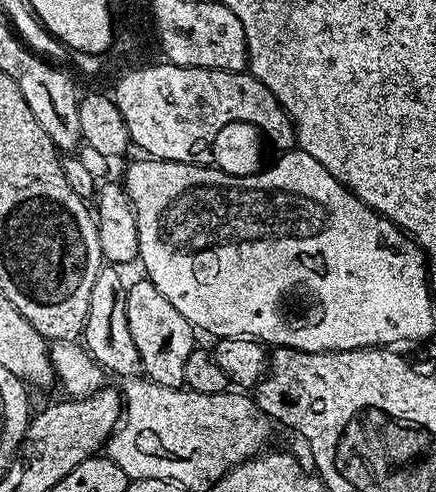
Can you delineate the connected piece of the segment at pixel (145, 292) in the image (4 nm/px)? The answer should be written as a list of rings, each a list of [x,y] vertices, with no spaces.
[[[140,278],[128,285],[125,301],[127,302],[127,326],[131,326],[131,338],[135,341],[135,350],[139,350],[141,367],[144,375],[159,386],[179,388],[185,383],[187,358],[193,353],[195,329],[192,324],[159,294],[152,282]]]

